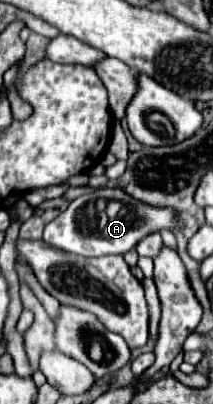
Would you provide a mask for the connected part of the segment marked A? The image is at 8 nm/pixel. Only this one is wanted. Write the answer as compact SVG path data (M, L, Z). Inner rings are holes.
M106 187L74 199L66 211L46 225L44 241L60 251L84 257L124 255L136 247L140 237L160 231L162 227L174 229L176 225L178 221L174 209L152 209L150 205L140 205L140 201L132 201L132 197L118 187Z

